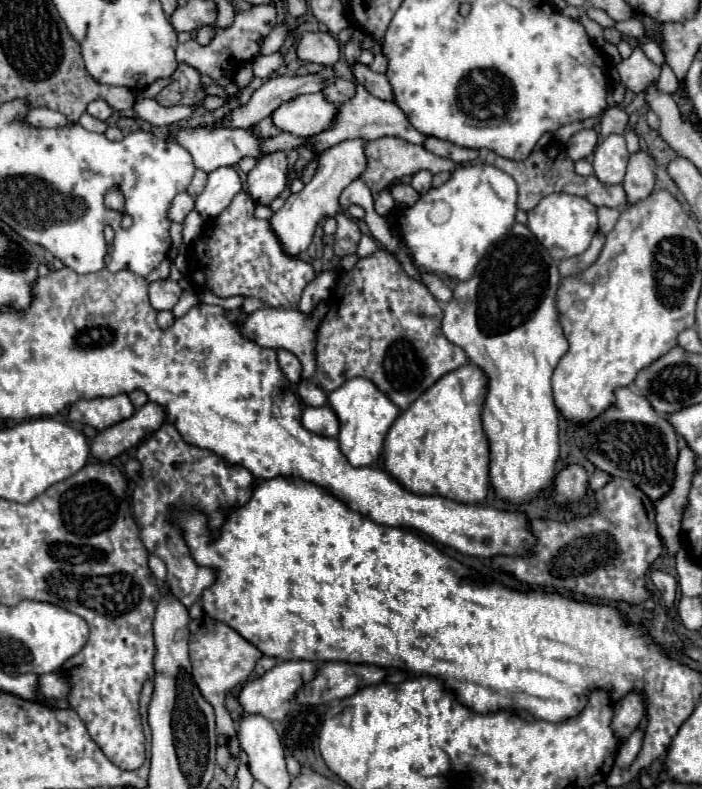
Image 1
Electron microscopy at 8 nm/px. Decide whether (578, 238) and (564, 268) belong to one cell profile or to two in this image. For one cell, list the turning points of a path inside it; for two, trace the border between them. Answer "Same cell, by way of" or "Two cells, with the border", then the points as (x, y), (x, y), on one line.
Two cells, with the border (558, 262), (564, 261), (565, 259), (581, 256), (581, 253), (584, 253), (589, 248), (590, 242), (593, 240), (593, 237), (598, 232)

